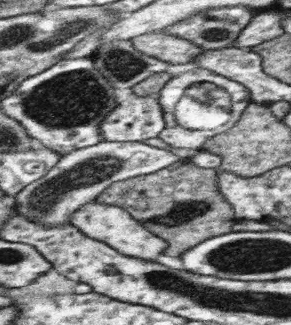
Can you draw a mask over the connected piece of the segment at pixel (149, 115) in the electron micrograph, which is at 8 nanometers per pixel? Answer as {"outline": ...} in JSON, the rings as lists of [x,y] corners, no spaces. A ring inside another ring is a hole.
{"outline":[[[159,95],[137,96],[114,110],[103,125],[106,142],[132,143],[158,138],[165,131],[165,109]]]}

